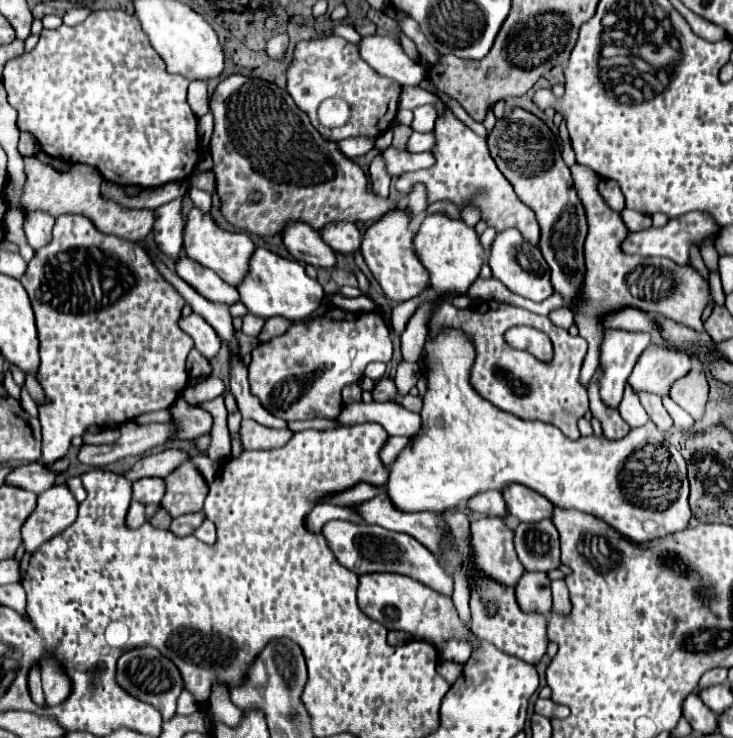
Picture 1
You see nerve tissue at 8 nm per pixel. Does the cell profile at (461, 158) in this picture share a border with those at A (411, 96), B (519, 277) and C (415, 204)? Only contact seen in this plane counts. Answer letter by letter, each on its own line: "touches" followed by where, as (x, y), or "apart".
A: touches (444, 113)
B: touches (521, 235)
C: touches (424, 193)

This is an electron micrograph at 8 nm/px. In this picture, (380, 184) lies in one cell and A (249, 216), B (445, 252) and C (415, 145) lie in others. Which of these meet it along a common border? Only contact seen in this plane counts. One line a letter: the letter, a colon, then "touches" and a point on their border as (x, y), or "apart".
A: touches (373, 189)
B: apart
C: apart

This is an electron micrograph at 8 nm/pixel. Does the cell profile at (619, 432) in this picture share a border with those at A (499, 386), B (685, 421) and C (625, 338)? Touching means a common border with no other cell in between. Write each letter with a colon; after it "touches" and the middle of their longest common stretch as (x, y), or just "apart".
A: touches (588, 397)
B: apart
C: touches (599, 390)

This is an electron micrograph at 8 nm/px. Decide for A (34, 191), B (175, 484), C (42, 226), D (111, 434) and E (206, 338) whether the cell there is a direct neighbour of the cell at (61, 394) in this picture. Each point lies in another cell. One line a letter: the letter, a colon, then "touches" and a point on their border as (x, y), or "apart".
A: touches (97, 228)
B: apart
C: touches (50, 237)
D: touches (110, 427)
E: touches (185, 332)

